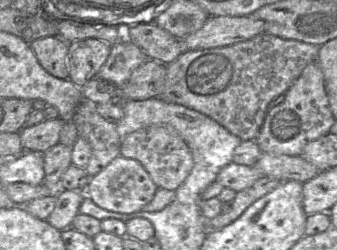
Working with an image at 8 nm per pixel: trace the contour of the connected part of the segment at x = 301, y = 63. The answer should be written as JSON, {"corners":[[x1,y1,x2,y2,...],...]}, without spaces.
{"corners":[[268,33,259,34,230,46,184,50,175,60,166,65,165,83,161,94,157,97,211,117,242,141,255,140,269,105,284,95,308,64,317,62,318,52,319,46,296,40,285,40]]}

